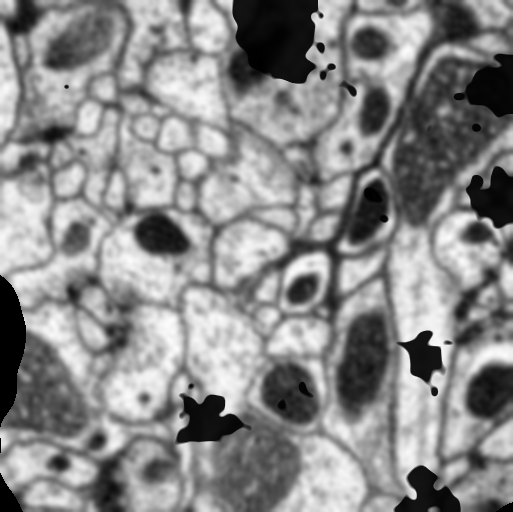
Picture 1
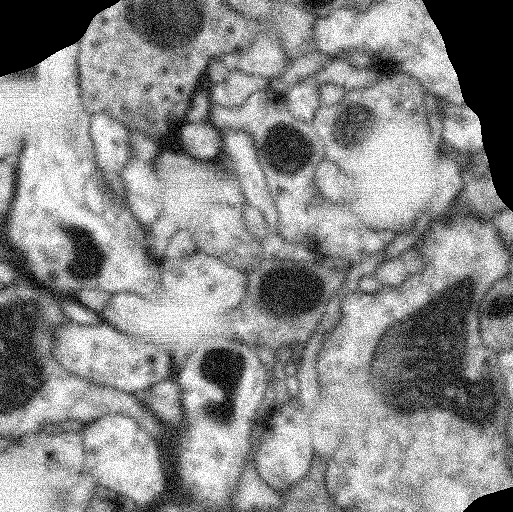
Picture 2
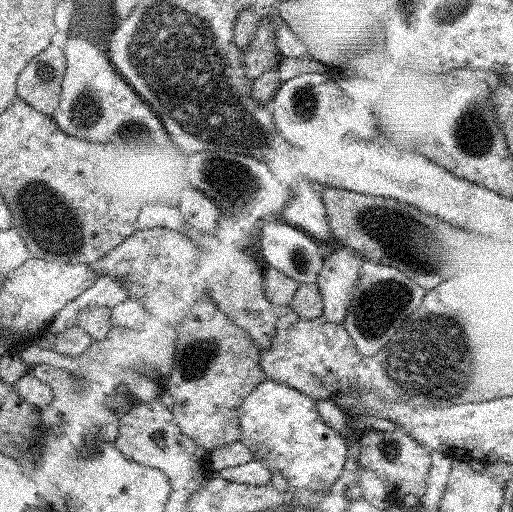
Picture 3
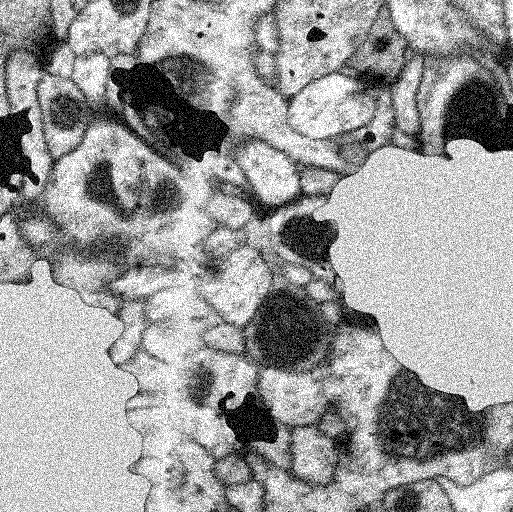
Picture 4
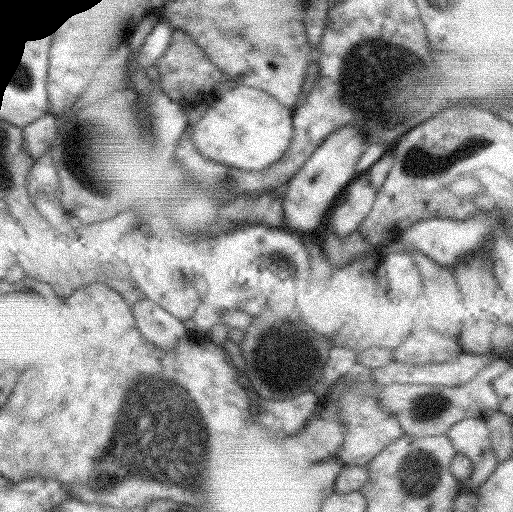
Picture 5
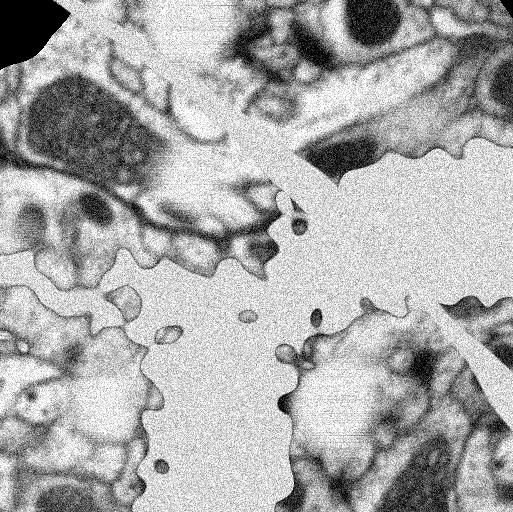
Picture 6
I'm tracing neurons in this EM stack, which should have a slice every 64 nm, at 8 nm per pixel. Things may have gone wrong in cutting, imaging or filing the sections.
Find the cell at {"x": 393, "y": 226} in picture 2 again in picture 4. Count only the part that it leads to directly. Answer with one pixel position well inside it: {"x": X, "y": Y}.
{"x": 458, "y": 405}

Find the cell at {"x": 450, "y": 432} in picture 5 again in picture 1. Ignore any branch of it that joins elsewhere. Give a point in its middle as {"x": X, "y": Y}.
{"x": 67, "y": 182}

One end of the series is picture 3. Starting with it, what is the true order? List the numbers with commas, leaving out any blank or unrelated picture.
3, 1, 6, 4, 5, 2

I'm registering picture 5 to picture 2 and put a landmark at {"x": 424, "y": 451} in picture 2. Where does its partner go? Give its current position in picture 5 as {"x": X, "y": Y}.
{"x": 90, "y": 400}

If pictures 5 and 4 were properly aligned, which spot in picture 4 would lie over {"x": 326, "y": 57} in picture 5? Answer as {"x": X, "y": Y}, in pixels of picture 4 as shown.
{"x": 254, "y": 52}

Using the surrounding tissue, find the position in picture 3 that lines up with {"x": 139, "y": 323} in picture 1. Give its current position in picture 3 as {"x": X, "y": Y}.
{"x": 260, "y": 424}

